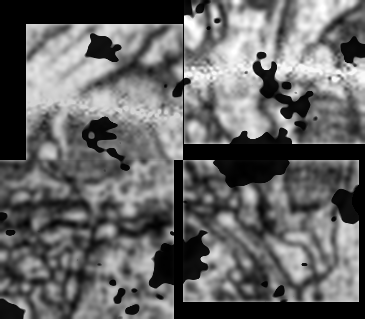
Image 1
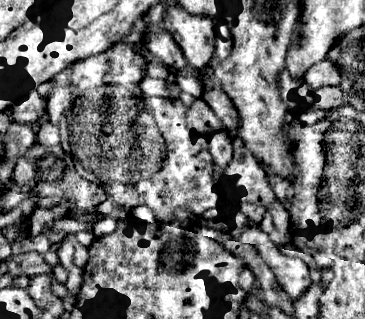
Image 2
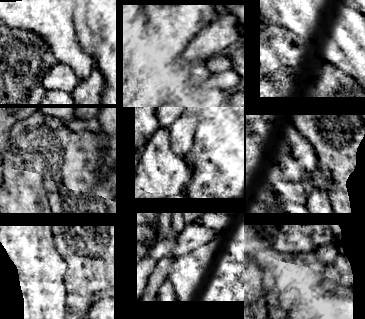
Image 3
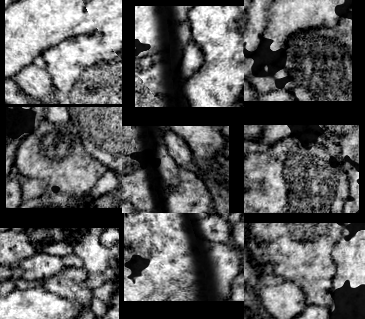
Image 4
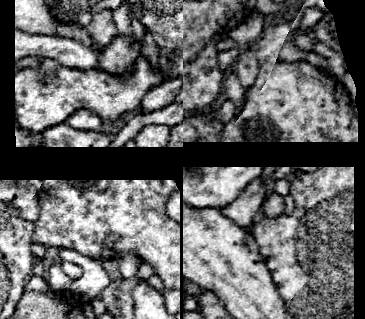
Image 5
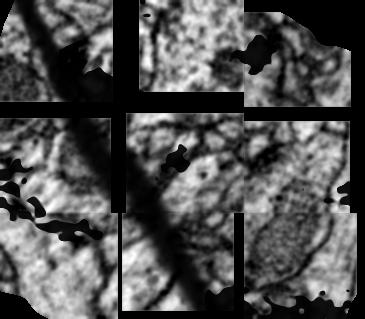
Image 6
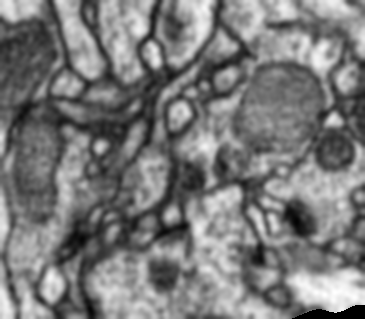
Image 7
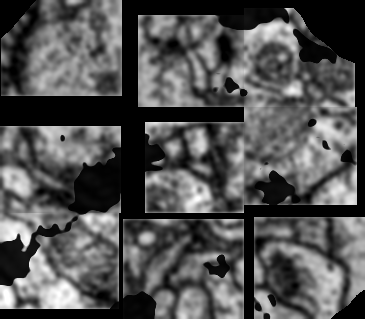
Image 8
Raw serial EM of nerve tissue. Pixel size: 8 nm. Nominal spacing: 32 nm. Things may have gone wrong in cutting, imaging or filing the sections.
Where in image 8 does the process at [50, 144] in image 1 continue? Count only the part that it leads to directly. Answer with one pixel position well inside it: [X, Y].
[294, 88]

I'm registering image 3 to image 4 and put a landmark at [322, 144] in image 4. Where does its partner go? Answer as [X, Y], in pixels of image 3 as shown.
[29, 124]

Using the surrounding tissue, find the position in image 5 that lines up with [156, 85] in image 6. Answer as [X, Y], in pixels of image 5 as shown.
[47, 241]

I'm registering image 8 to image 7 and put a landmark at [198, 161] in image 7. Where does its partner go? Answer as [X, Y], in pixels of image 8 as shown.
[230, 171]

